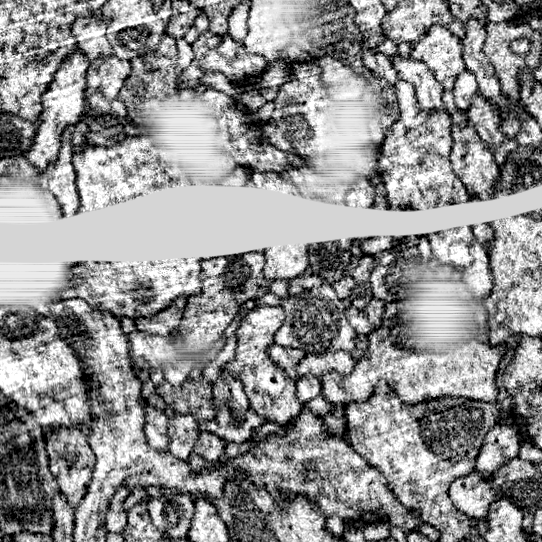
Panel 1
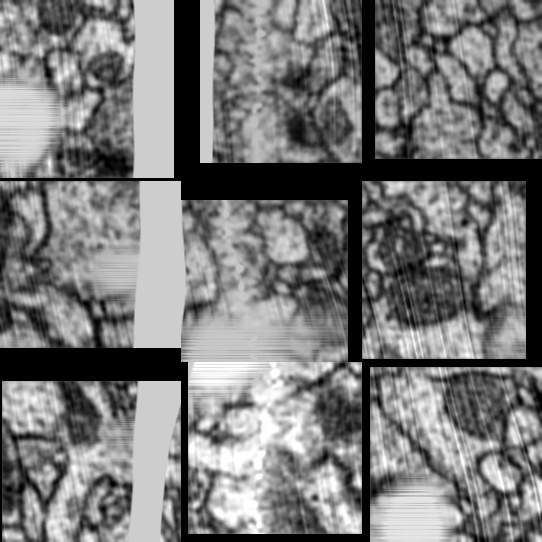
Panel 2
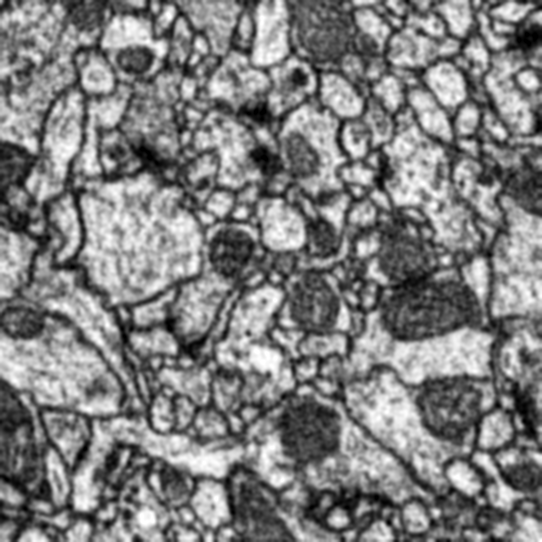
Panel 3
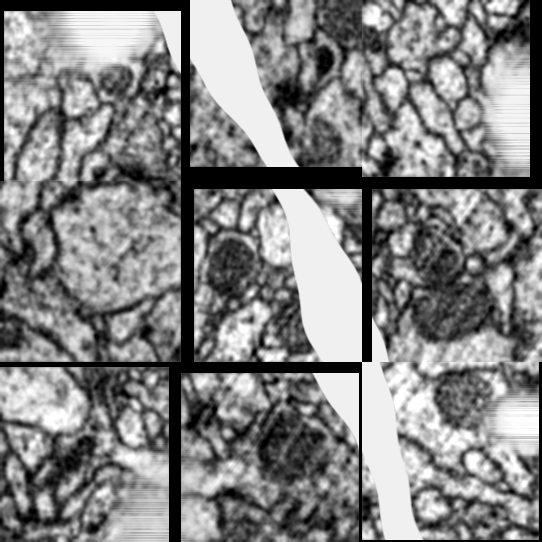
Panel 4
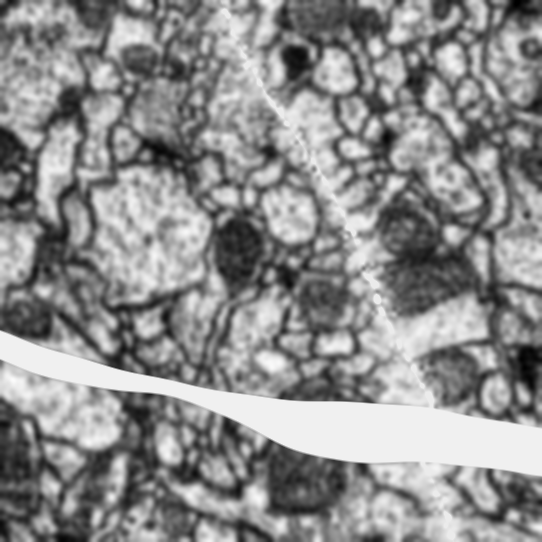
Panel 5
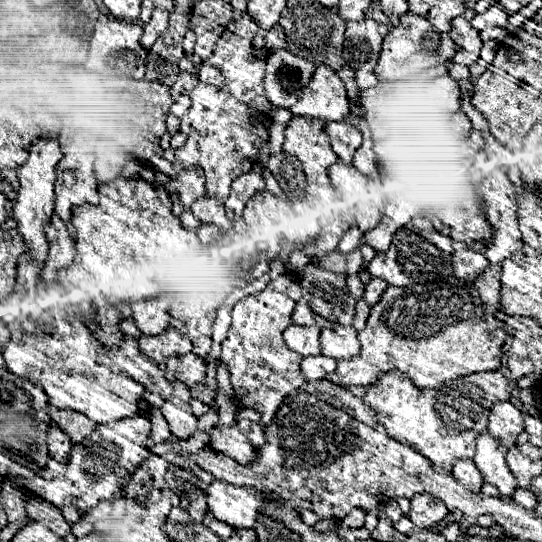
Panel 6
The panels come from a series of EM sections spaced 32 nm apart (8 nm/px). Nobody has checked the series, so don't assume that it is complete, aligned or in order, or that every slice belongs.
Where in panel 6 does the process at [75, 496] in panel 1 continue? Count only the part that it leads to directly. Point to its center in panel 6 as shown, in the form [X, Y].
[75, 425]

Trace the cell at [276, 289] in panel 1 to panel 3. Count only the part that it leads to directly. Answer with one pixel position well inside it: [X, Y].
[284, 264]

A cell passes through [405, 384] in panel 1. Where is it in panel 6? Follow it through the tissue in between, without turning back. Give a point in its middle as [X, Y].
[435, 333]

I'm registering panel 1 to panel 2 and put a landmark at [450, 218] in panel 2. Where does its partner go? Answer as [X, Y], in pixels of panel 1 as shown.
[457, 240]

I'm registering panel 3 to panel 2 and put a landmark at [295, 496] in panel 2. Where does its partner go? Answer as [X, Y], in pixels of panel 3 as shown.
[273, 514]

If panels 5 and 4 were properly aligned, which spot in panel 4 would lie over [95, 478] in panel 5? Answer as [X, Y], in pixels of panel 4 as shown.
[59, 460]

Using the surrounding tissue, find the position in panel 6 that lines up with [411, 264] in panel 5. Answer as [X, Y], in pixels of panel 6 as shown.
[422, 289]

